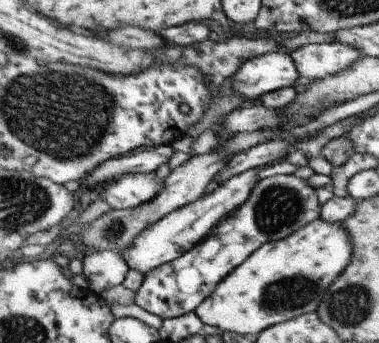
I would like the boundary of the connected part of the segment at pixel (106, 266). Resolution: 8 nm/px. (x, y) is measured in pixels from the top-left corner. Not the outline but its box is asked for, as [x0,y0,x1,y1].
[82,250,130,295]

